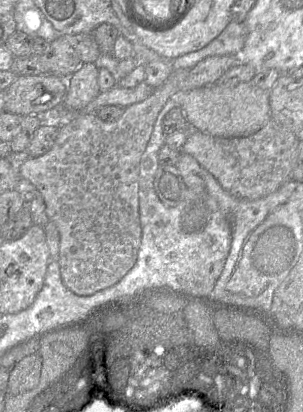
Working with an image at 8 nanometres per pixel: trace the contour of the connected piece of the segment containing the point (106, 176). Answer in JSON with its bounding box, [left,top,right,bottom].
[19,69,190,296]

